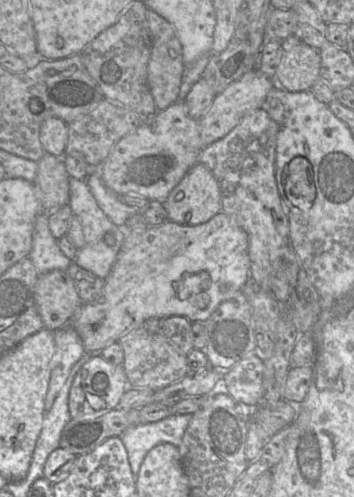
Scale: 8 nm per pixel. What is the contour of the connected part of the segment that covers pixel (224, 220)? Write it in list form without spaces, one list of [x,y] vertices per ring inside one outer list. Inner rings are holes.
[[[225,212],[195,226],[167,220],[146,230],[128,231],[111,272],[104,279],[101,301],[82,304],[68,324],[79,333],[86,353],[100,354],[104,348],[119,342],[124,334],[142,326],[150,318],[183,316],[192,323],[205,323],[222,302],[242,291],[250,277],[248,245],[246,232]],[[200,272],[209,274],[209,287],[181,300],[177,293],[178,282]],[[201,298],[208,298],[204,309],[197,307]]]

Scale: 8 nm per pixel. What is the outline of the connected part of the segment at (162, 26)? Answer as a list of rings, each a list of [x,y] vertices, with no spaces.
[[[148,9],[147,22],[152,39],[151,57],[148,65],[148,85],[157,110],[163,111],[178,101],[185,71],[183,48],[176,29],[165,18]]]

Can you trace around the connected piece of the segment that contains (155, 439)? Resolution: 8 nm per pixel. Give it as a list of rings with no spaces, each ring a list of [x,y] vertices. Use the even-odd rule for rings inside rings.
[[[170,415],[160,421],[133,425],[123,432],[120,437],[127,451],[135,481],[145,456],[154,446],[164,442],[177,448],[180,446],[192,415]]]

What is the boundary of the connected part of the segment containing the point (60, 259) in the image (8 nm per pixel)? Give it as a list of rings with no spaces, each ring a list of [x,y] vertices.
[[[42,211],[35,222],[32,250],[29,258],[38,274],[54,269],[67,270],[72,260],[64,255],[58,245],[58,239],[52,234],[48,224],[48,213]]]

